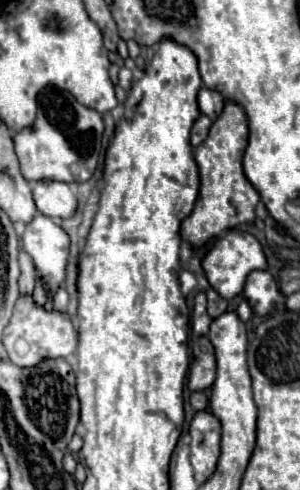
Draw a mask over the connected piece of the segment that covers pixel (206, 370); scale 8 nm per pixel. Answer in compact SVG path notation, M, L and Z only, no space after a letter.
M197 338L193 342L193 364L189 372L189 390L207 390L215 382L215 354L207 338Z

